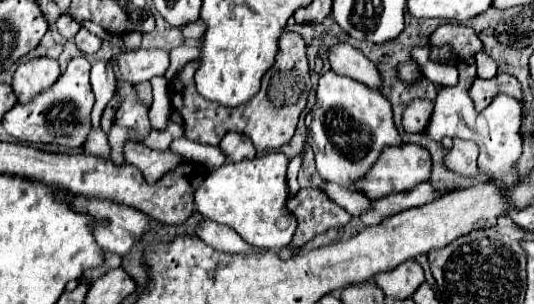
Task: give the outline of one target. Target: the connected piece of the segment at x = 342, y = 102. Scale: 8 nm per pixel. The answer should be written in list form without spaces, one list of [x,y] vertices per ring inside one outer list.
[[[332,70],[320,76],[316,104],[306,114],[306,128],[320,176],[326,182],[348,188],[354,188],[354,182],[372,168],[382,148],[402,144],[392,120],[390,102],[378,90],[370,90],[362,82],[338,76]]]

